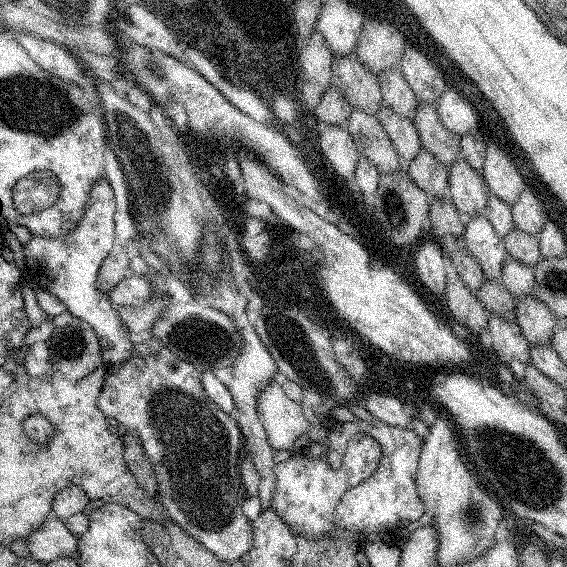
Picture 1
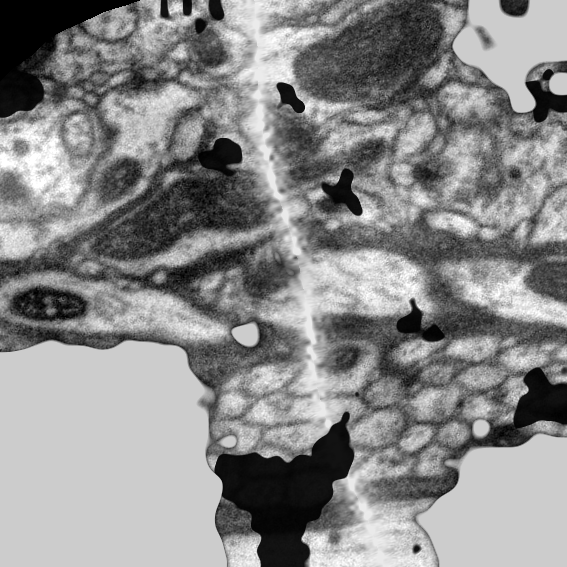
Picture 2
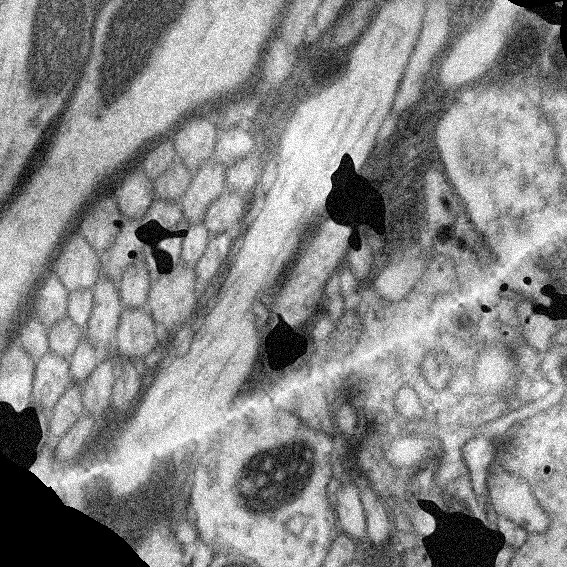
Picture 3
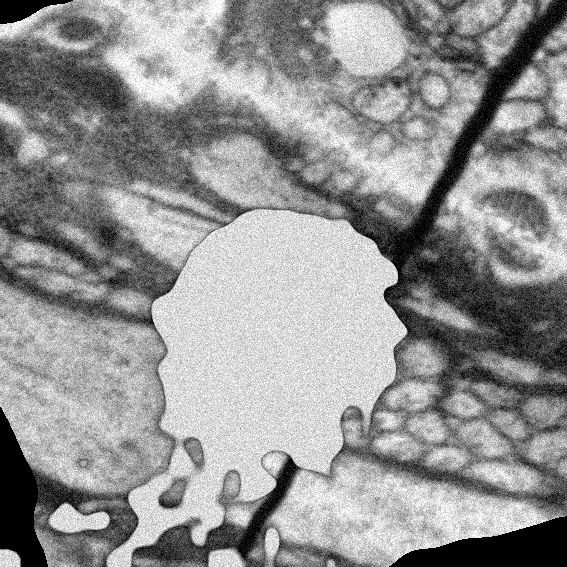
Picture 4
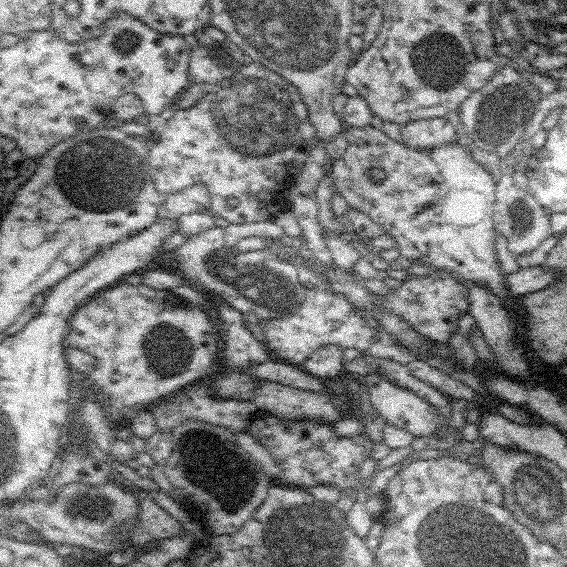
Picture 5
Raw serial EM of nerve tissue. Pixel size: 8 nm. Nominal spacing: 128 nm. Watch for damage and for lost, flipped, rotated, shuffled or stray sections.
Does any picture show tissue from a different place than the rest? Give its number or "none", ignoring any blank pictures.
5

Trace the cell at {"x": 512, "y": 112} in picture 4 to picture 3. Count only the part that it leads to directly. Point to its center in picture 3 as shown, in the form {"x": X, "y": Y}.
{"x": 352, "y": 516}

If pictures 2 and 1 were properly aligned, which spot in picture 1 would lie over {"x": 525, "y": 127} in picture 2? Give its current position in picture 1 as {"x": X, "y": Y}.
{"x": 346, "y": 518}

